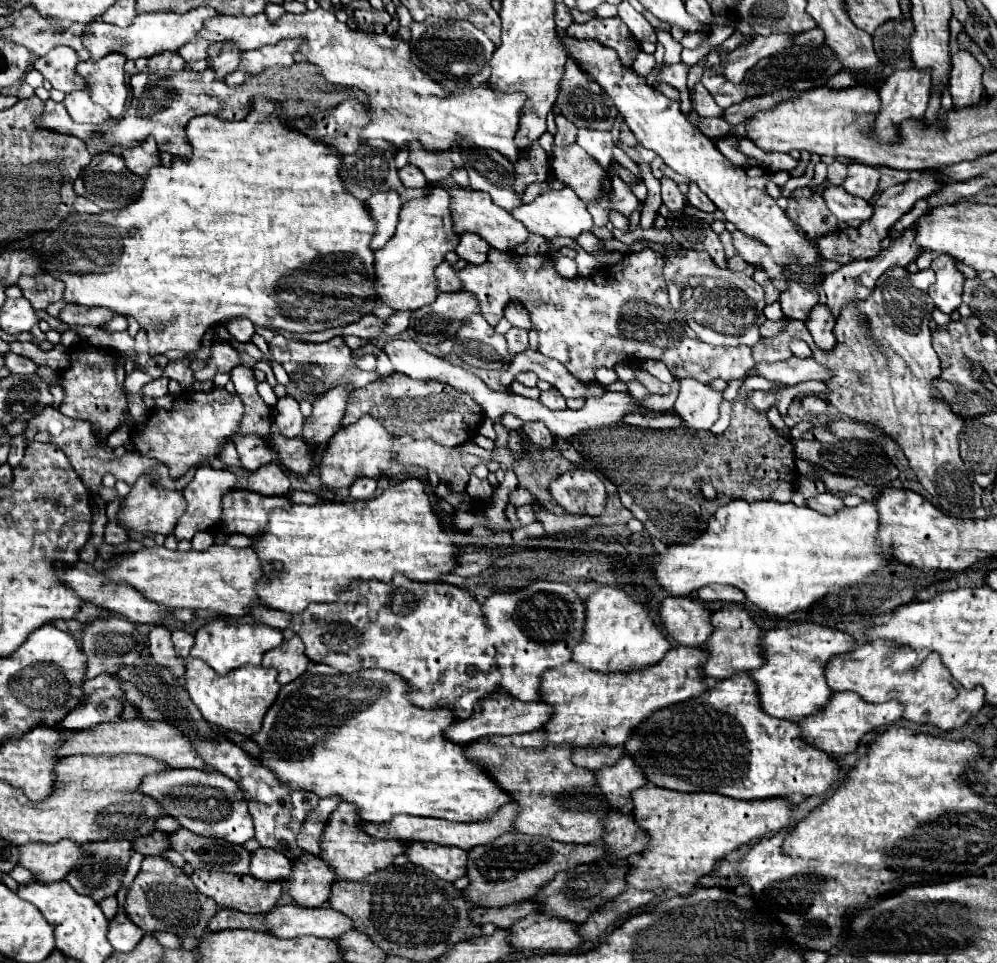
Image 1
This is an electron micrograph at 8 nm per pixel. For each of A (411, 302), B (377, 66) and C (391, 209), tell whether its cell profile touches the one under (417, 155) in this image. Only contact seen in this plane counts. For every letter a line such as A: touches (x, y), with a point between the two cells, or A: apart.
A: touches (436, 184)
B: touches (426, 150)
C: apart

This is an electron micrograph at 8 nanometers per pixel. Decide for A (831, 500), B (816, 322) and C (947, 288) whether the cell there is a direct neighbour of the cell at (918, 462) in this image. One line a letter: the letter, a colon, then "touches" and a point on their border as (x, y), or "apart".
A: apart
B: touches (816, 343)
C: touches (930, 286)

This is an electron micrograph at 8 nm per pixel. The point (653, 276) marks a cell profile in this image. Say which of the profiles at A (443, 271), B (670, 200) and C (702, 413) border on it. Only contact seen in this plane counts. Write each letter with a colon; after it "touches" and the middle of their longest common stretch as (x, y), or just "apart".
A: touches (460, 279)
B: apart
C: touches (694, 379)

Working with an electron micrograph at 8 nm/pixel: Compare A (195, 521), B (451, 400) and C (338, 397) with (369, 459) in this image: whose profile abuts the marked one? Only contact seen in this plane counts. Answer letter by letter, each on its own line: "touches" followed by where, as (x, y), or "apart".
A: apart
B: touches (374, 417)
C: touches (330, 438)

